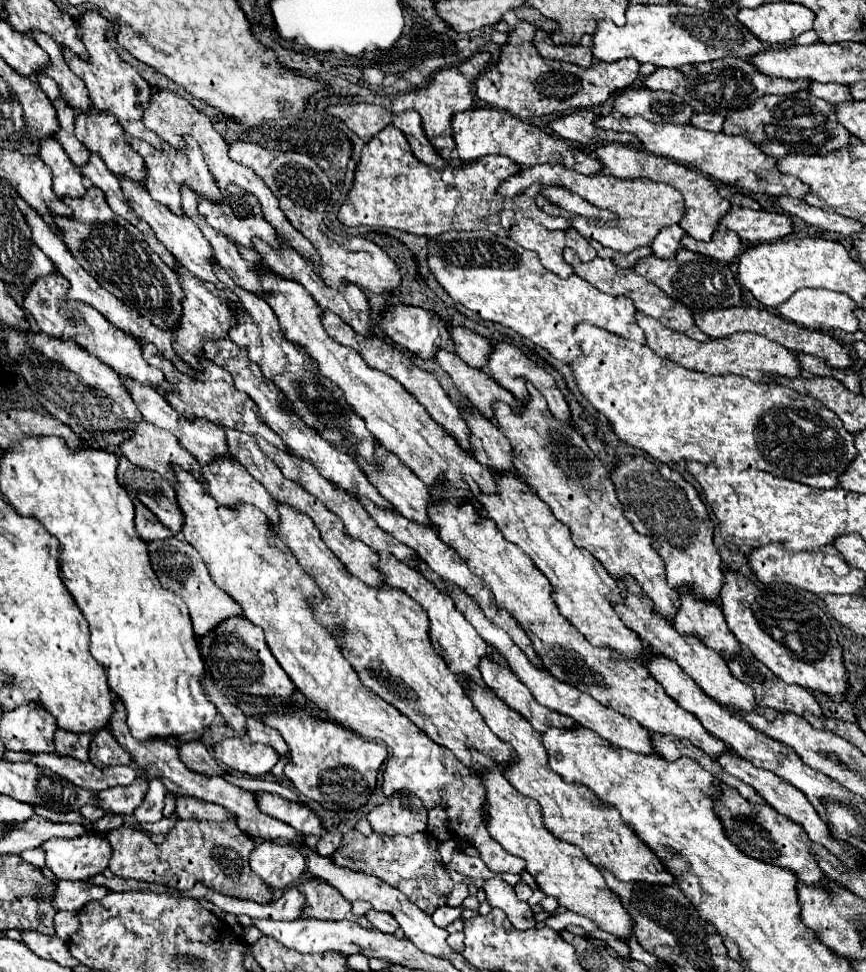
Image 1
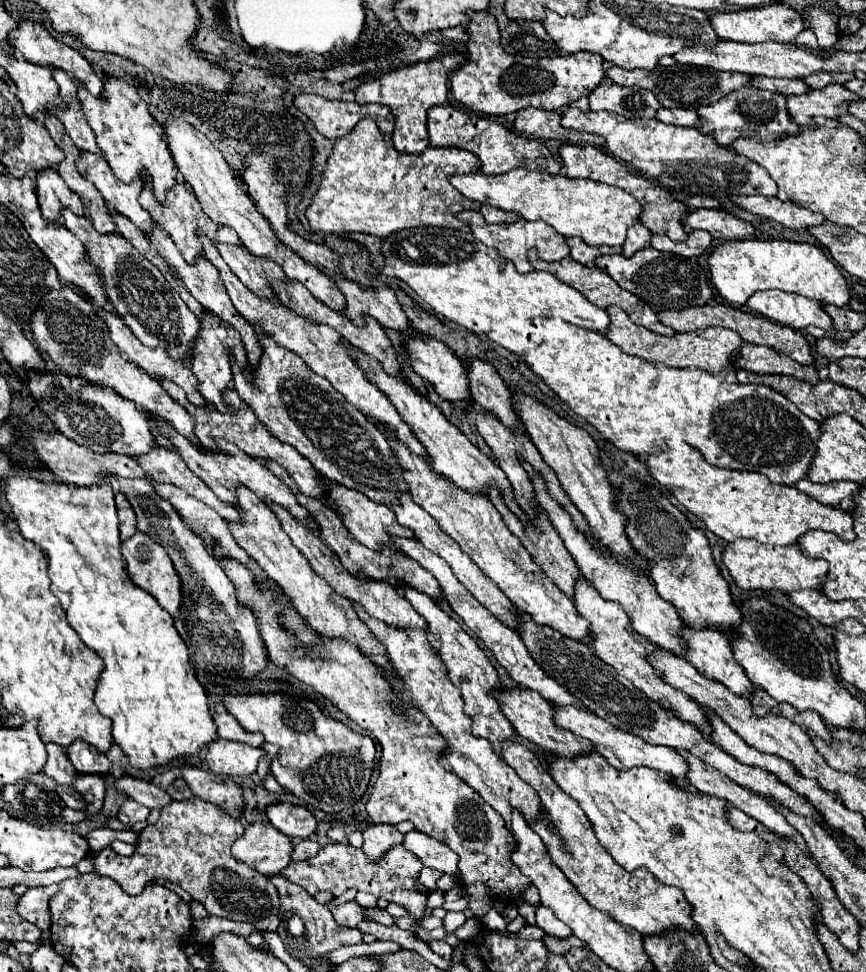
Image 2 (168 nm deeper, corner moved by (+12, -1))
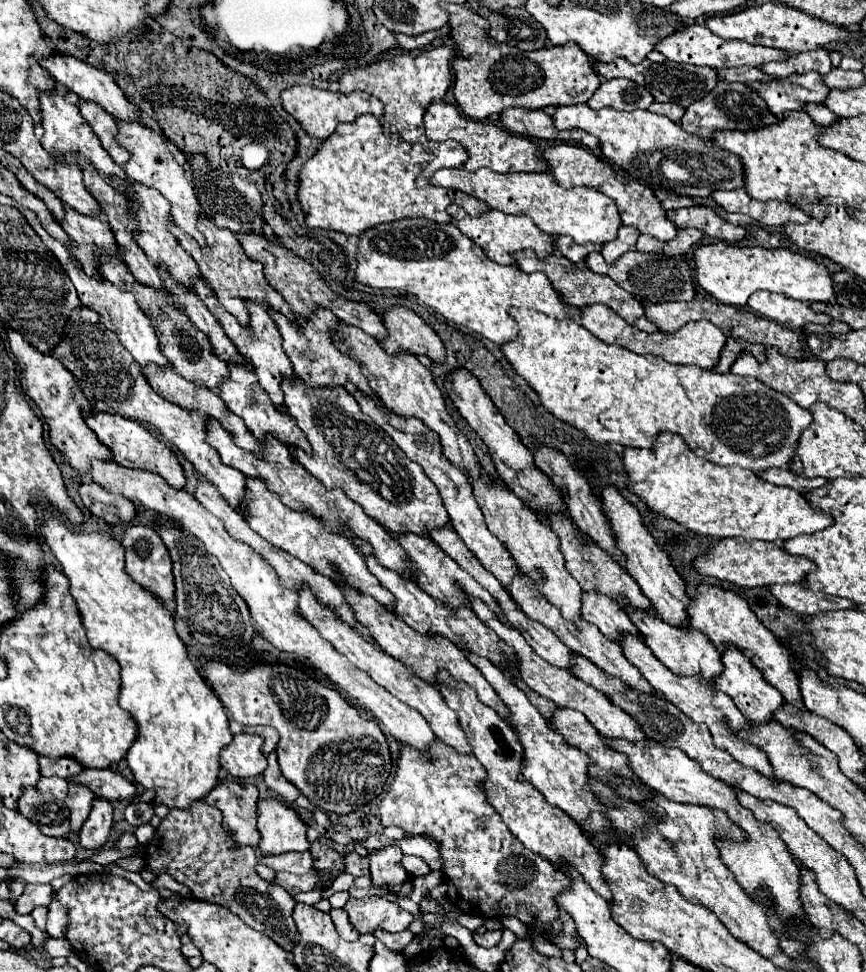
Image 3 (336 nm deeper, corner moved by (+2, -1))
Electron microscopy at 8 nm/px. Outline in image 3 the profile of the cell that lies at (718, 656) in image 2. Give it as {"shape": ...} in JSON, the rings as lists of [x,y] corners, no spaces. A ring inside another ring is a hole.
{"shape":[[[736,646],[724,648],[724,652],[722,652],[724,672],[714,678],[714,686],[718,686],[722,692],[726,692],[726,694],[734,700],[736,708],[738,708],[750,722],[762,724],[762,722],[772,720],[772,712],[782,706],[784,698],[782,698],[782,694],[780,694],[772,684],[768,684],[768,682],[764,680],[762,672],[760,672],[750,660],[746,660],[746,656],[742,656],[742,654],[744,654],[744,652],[740,652]]]}

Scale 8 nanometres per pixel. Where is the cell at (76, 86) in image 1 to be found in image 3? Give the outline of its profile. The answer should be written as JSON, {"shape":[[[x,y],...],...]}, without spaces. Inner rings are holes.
{"shape":[[[80,98],[78,108],[80,108],[80,114],[92,126],[94,134],[100,138],[102,148],[112,156],[112,160],[118,166],[124,166],[130,154],[126,150],[122,150],[122,146],[118,146],[116,140],[114,140],[114,136],[116,136],[116,122],[114,122],[114,118],[110,118],[110,114],[106,114],[106,110],[100,104],[94,104],[90,100],[82,100]]]}

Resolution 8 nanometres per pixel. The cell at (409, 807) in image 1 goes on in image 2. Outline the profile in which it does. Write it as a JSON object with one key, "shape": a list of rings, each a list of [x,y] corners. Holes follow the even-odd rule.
{"shape":[[[382,824],[382,826],[368,826],[364,830],[364,854],[368,860],[378,862],[392,846],[400,844],[404,840],[404,836],[390,824]]]}

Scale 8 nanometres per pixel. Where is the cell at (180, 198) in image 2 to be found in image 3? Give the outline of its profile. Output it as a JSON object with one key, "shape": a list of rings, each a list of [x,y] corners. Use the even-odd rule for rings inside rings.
{"shape":[[[206,220],[204,222],[204,238],[206,238],[206,246],[200,246],[194,238],[190,238],[188,234],[184,234],[176,224],[170,224],[170,232],[178,238],[180,246],[196,260],[196,264],[200,266],[202,278],[210,284],[210,288],[214,290],[214,294],[218,296],[220,304],[230,310],[230,314],[234,314],[240,324],[248,324],[248,310],[244,306],[244,300],[252,300],[252,302],[270,302],[276,310],[280,310],[282,314],[290,316],[292,320],[296,318],[294,312],[290,310],[290,306],[286,304],[286,300],[282,300],[282,296],[278,296],[278,292],[274,292],[274,288],[268,284],[266,276],[264,276],[264,268],[262,264],[258,264],[256,260],[248,258],[246,252],[242,250],[242,246],[238,244],[238,238],[226,230],[216,226],[214,220]]]}

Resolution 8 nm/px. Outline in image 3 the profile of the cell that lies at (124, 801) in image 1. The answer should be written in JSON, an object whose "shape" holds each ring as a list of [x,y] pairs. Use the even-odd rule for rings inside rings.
{"shape":[[[42,778],[36,786],[40,792],[52,794],[56,800],[66,800],[68,796],[68,782],[62,778]]]}

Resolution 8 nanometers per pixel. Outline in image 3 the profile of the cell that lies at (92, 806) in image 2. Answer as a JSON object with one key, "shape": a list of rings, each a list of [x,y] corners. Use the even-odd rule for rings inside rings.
{"shape":[[[96,798],[92,802],[92,812],[80,830],[80,844],[90,850],[100,848],[106,842],[110,828],[112,828],[112,804],[104,798]]]}

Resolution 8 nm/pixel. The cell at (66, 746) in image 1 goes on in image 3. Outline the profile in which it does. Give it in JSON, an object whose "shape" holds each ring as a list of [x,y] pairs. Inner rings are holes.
{"shape":[[[70,782],[70,790],[68,790],[68,798],[66,798],[66,806],[70,808],[70,822],[72,822],[72,830],[78,832],[84,824],[84,820],[90,814],[92,808],[92,798],[94,792],[90,788],[86,788],[84,784],[78,782]]]}

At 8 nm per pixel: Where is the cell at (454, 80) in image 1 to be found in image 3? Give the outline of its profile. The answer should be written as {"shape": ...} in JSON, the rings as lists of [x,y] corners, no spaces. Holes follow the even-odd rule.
{"shape":[[[440,46],[428,52],[422,52],[418,56],[414,54],[402,54],[394,56],[392,60],[382,60],[376,62],[368,68],[358,68],[352,72],[344,72],[340,76],[340,92],[342,94],[352,94],[356,90],[368,92],[376,96],[384,108],[386,114],[382,118],[382,124],[388,126],[392,136],[398,136],[406,142],[420,142],[424,140],[424,114],[428,106],[436,100],[442,100],[446,90],[452,84],[452,58],[456,56],[454,48]]]}

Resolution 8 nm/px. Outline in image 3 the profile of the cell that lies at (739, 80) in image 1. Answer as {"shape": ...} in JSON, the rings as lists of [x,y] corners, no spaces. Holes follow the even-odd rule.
{"shape":[[[614,60],[610,64],[596,62],[596,72],[610,80],[610,78],[628,78],[632,82],[638,82],[640,86],[648,88],[650,94],[656,98],[656,102],[672,102],[682,108],[688,108],[696,100],[702,100],[702,96],[710,94],[718,86],[718,72],[708,66],[690,66],[690,64],[678,64],[678,62],[662,62],[656,64],[652,60],[644,60],[642,64],[626,64],[626,60]]]}

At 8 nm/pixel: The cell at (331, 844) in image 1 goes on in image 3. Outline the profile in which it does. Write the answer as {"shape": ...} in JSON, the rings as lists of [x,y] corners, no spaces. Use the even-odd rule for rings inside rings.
{"shape":[[[288,852],[288,854],[278,854],[278,856],[266,856],[260,858],[262,864],[266,864],[272,870],[286,870],[292,874],[306,874],[314,866],[314,856],[312,852]]]}

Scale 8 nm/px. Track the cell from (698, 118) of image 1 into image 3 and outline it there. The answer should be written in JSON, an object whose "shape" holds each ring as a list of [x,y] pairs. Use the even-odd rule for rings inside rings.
{"shape":[[[654,102],[648,110],[650,110],[650,112],[656,112],[656,114],[666,116],[666,118],[670,118],[672,122],[678,122],[678,120],[680,120],[680,116],[686,112],[686,110],[684,110],[682,106],[678,106],[678,104],[660,104],[660,102]]]}

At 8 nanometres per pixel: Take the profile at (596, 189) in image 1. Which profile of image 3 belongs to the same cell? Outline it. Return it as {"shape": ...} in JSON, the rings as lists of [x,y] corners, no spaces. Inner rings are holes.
{"shape":[[[450,168],[450,170],[438,170],[430,182],[434,186],[456,188],[470,196],[476,196],[494,210],[500,210],[506,214],[530,216],[538,224],[538,228],[542,228],[544,232],[552,236],[568,234],[574,238],[576,244],[612,242],[618,238],[618,228],[622,226],[620,212],[610,196],[590,186],[562,188],[550,172],[546,174],[496,174],[486,168],[476,170],[476,172],[468,172],[464,168]]]}

